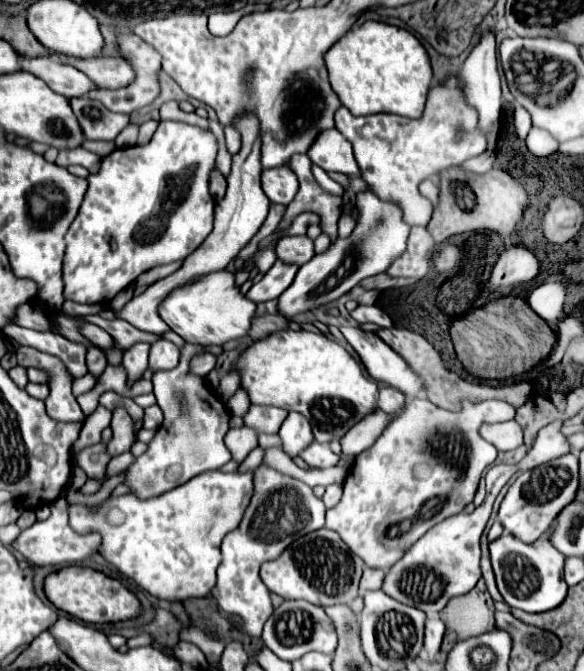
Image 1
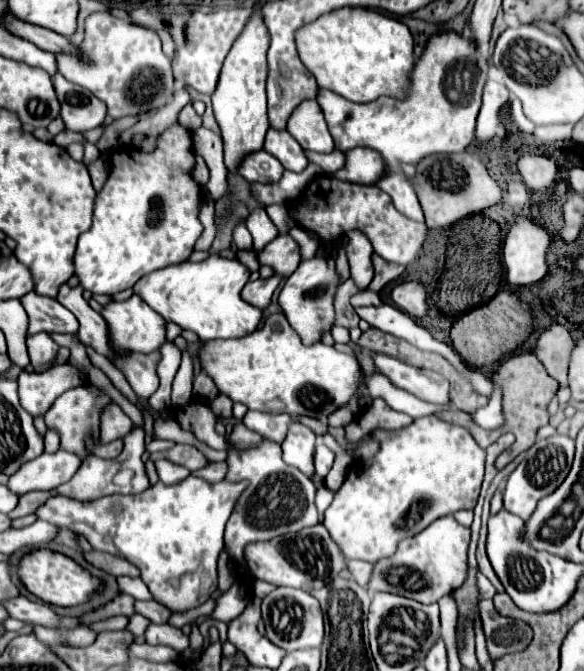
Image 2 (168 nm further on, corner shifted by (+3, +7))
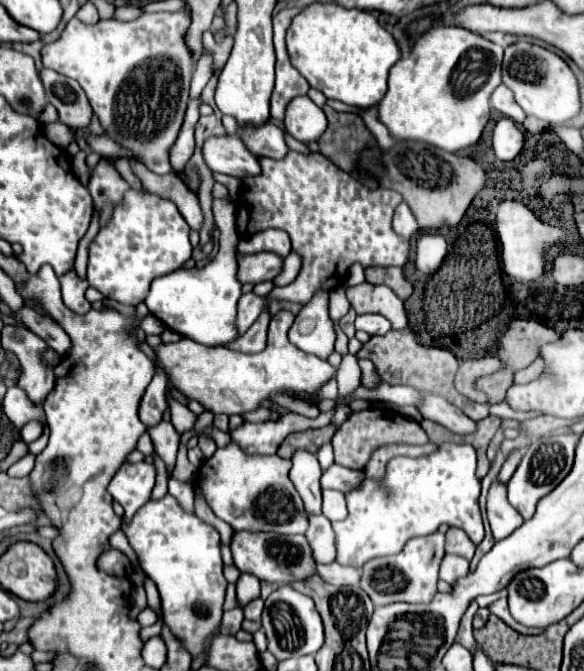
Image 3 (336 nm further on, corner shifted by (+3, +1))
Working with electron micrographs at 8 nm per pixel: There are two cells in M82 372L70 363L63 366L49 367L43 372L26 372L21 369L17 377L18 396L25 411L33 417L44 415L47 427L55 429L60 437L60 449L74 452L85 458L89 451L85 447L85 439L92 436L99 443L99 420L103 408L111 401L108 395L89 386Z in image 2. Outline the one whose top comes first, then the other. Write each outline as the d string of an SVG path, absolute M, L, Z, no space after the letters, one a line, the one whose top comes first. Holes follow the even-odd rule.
M70 363L49 367L43 372L21 369L17 377L18 396L25 411L33 417L45 415L58 396L87 384L87 378Z
M85 384L80 387L67 390L63 395L56 398L52 407L45 412L44 421L47 427L55 429L60 437L60 449L74 452L78 456L85 458L89 456L89 451L85 447L85 439L92 436L96 444L99 443L99 420L103 408L111 401L108 395L99 391L93 386Z

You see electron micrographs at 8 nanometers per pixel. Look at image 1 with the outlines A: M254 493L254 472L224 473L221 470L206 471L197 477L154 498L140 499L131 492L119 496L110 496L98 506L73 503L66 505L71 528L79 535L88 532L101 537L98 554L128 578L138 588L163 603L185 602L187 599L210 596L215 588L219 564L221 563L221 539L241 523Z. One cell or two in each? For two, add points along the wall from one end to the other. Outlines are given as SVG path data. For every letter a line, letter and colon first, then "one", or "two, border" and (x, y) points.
A: one

